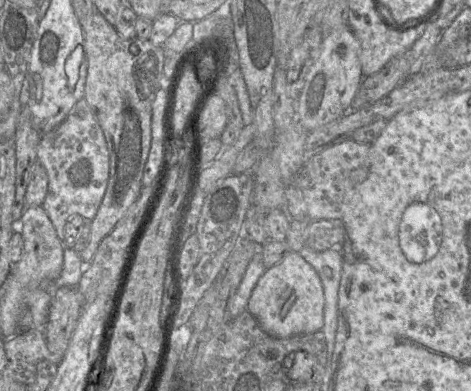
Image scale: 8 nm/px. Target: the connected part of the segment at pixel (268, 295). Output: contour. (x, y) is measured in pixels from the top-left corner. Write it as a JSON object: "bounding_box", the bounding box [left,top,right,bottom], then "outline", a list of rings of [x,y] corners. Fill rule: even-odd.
{"bounding_box":[247,251,324,338],"outline":[[[292,251],[280,263],[265,270],[252,291],[247,311],[256,319],[260,328],[274,338],[290,338],[320,331],[324,324],[324,291],[321,279],[298,252]]]}

